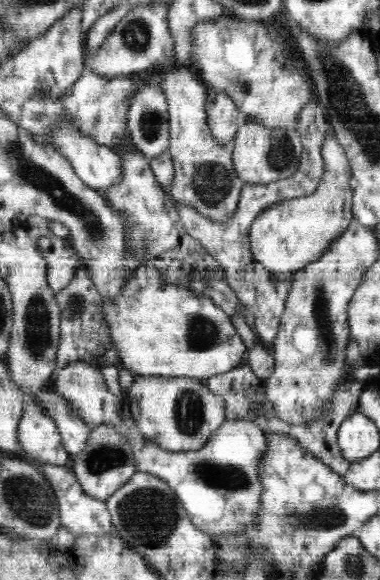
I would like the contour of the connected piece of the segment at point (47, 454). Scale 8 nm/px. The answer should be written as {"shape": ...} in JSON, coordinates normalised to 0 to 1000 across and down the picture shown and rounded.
{"shape":[[[74,686],[61,700],[58,721],[47,731],[47,764],[74,791],[111,798],[168,803],[184,781],[163,766],[158,743],[132,716]]]}

